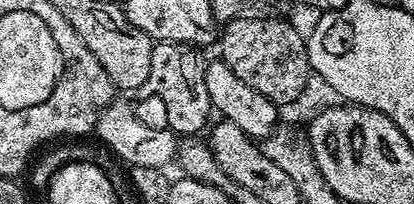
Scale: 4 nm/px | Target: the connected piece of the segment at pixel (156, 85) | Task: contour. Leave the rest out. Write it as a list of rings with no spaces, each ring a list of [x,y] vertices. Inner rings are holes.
[[[179,41],[157,42],[152,51],[152,71],[148,71],[148,79],[136,91],[137,96],[155,97],[166,108],[165,124],[178,135],[201,134],[198,132],[207,128],[206,116],[212,113],[206,82],[207,62],[198,53],[201,52],[195,46]]]

